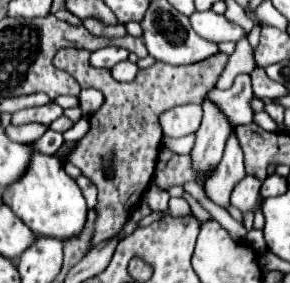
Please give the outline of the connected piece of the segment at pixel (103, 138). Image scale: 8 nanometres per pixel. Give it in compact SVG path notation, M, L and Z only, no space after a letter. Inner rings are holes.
M79 48L59 50L55 54L55 58L53 58L53 66L59 68L59 70L69 72L79 82L82 89L86 87L97 88L105 96L105 104L95 114L89 116L89 132L79 142L75 142L75 146L63 156L63 162L69 162L69 164L77 166L83 172L83 176L87 176L99 190L99 196L97 196L97 226L95 226L95 236L93 236L93 244L97 244L101 240L113 238L119 232L117 220L109 214L111 210L109 208L99 208L99 206L125 208L125 216L127 216L129 214L127 210L131 206L135 206L137 202L141 202L141 194L145 192L147 184L151 182L151 176L153 176L153 170L155 170L155 162L157 162L157 156L159 156L161 138L163 138L161 136L161 128L157 124L157 116L161 112L165 112L165 108L173 108L173 106L179 106L179 104L187 104L187 102L201 104L205 94L211 88L215 88L217 78L221 76L223 68L227 66L229 56L225 52L217 52L217 54L201 60L201 62L183 64L183 66L171 66L171 64L165 64L165 62L157 62L151 68L139 70L137 80L133 80L133 82L117 82L111 76L109 68L95 68L95 66L91 66L89 64L89 56L91 56L89 50L79 50ZM109 166L111 166L111 174L105 172L105 168L109 168Z

